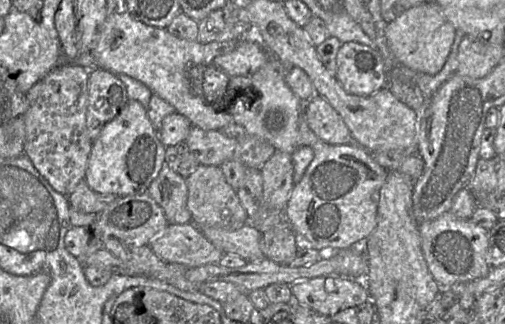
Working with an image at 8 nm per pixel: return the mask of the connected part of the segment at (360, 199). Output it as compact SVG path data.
M303 115L299 121L298 144L311 147L314 158L301 181L294 185L285 206L285 216L293 232L301 243L321 252L335 252L350 248L359 241L366 241L377 224L379 192L389 171L380 166L369 151L355 142L331 145L321 141L309 128Z

